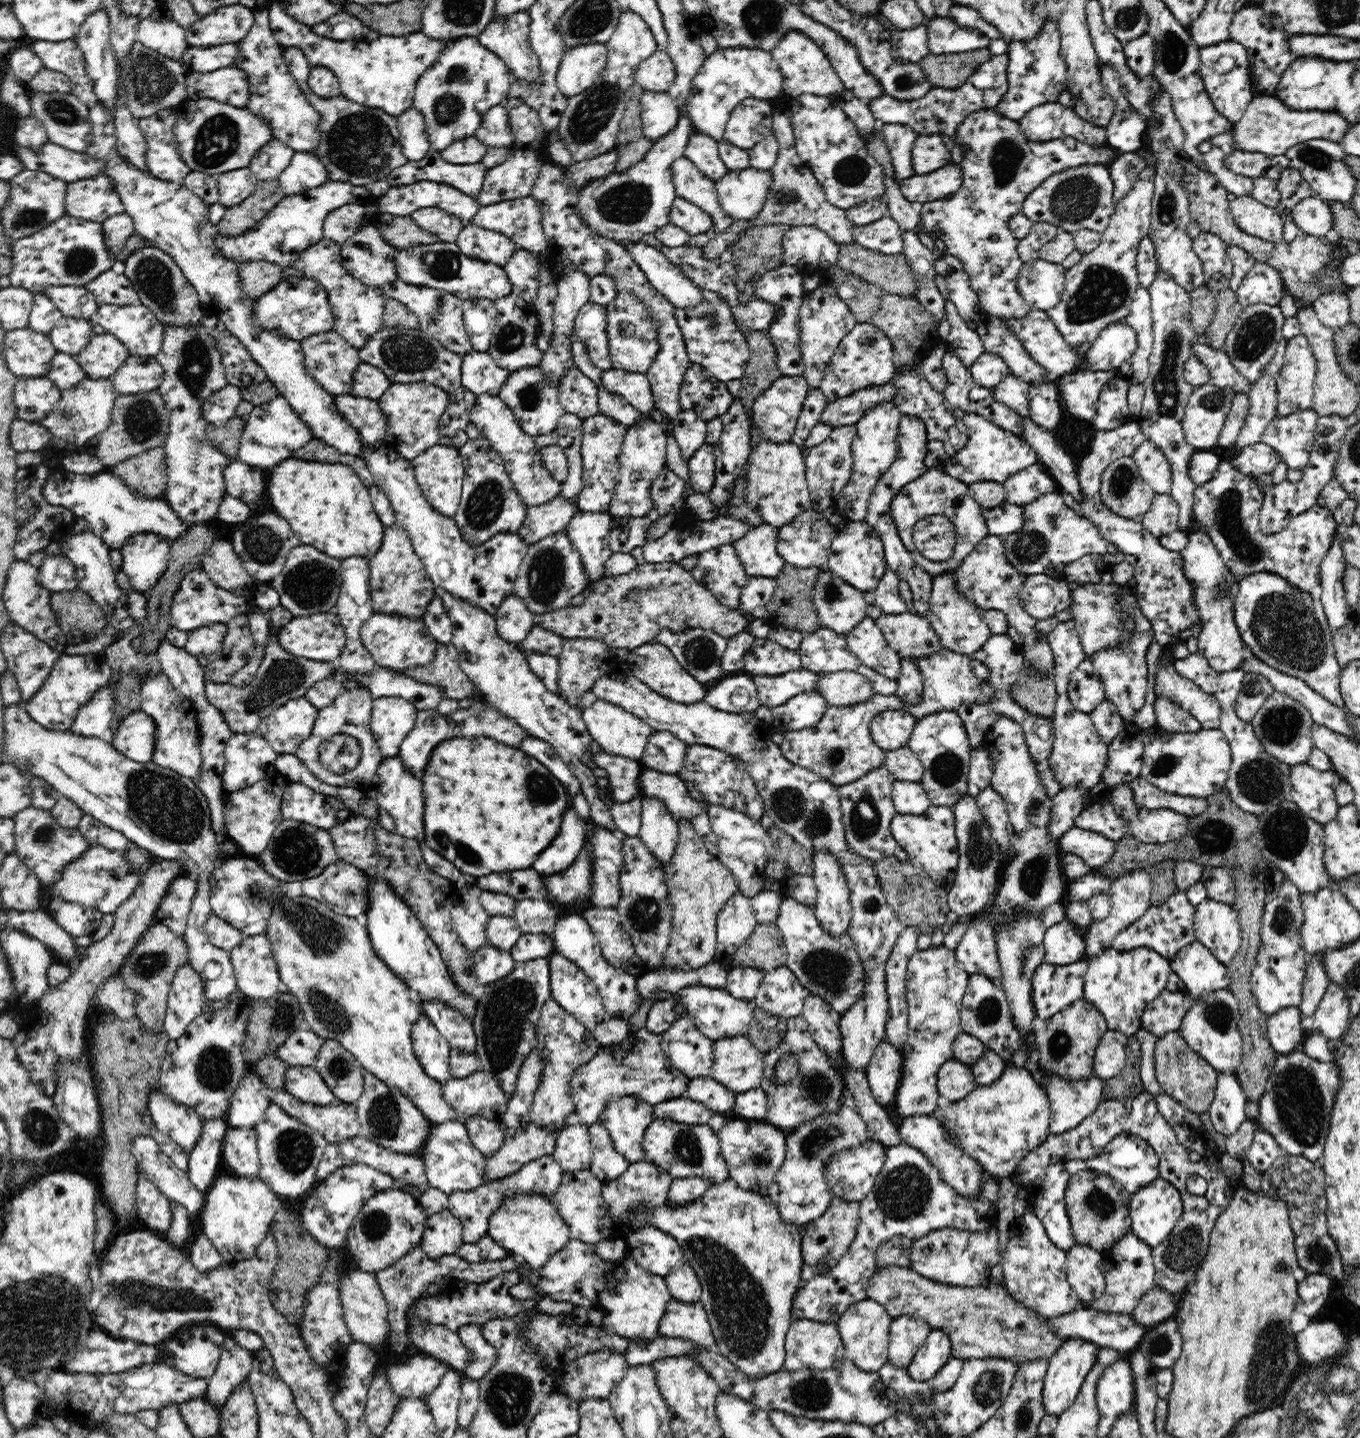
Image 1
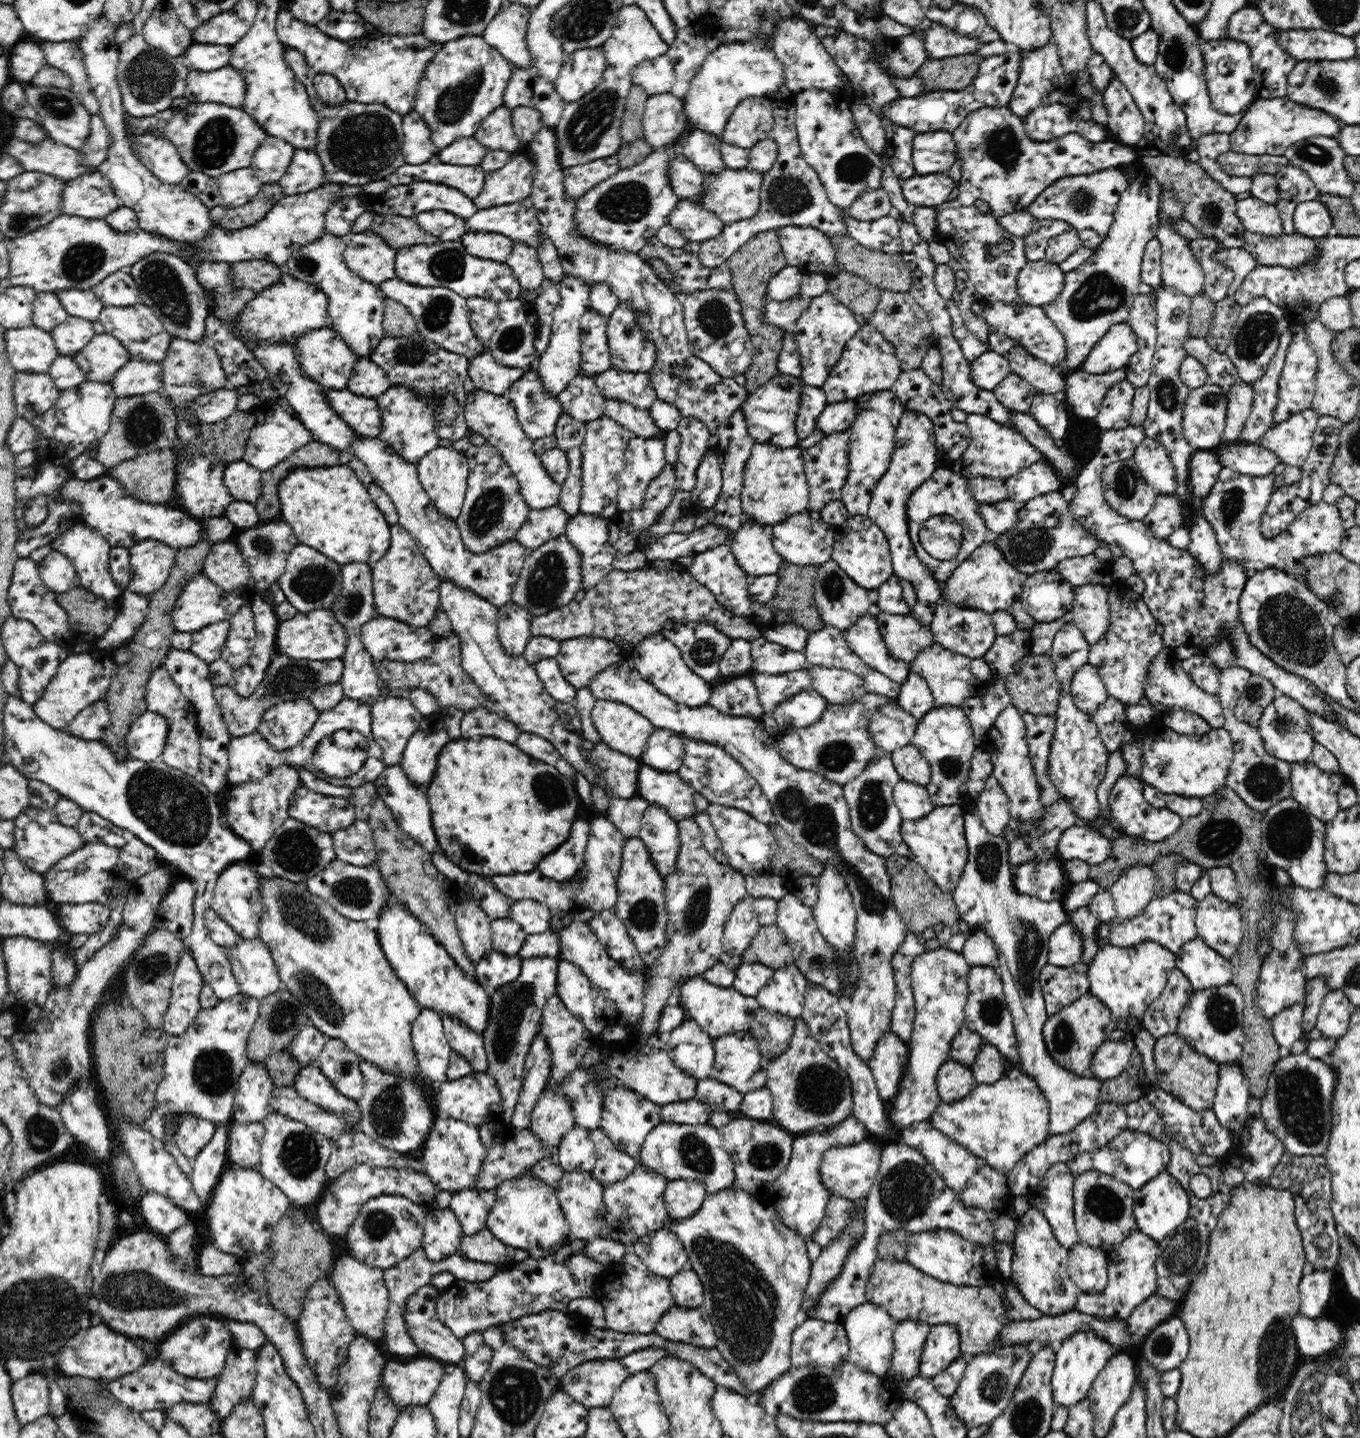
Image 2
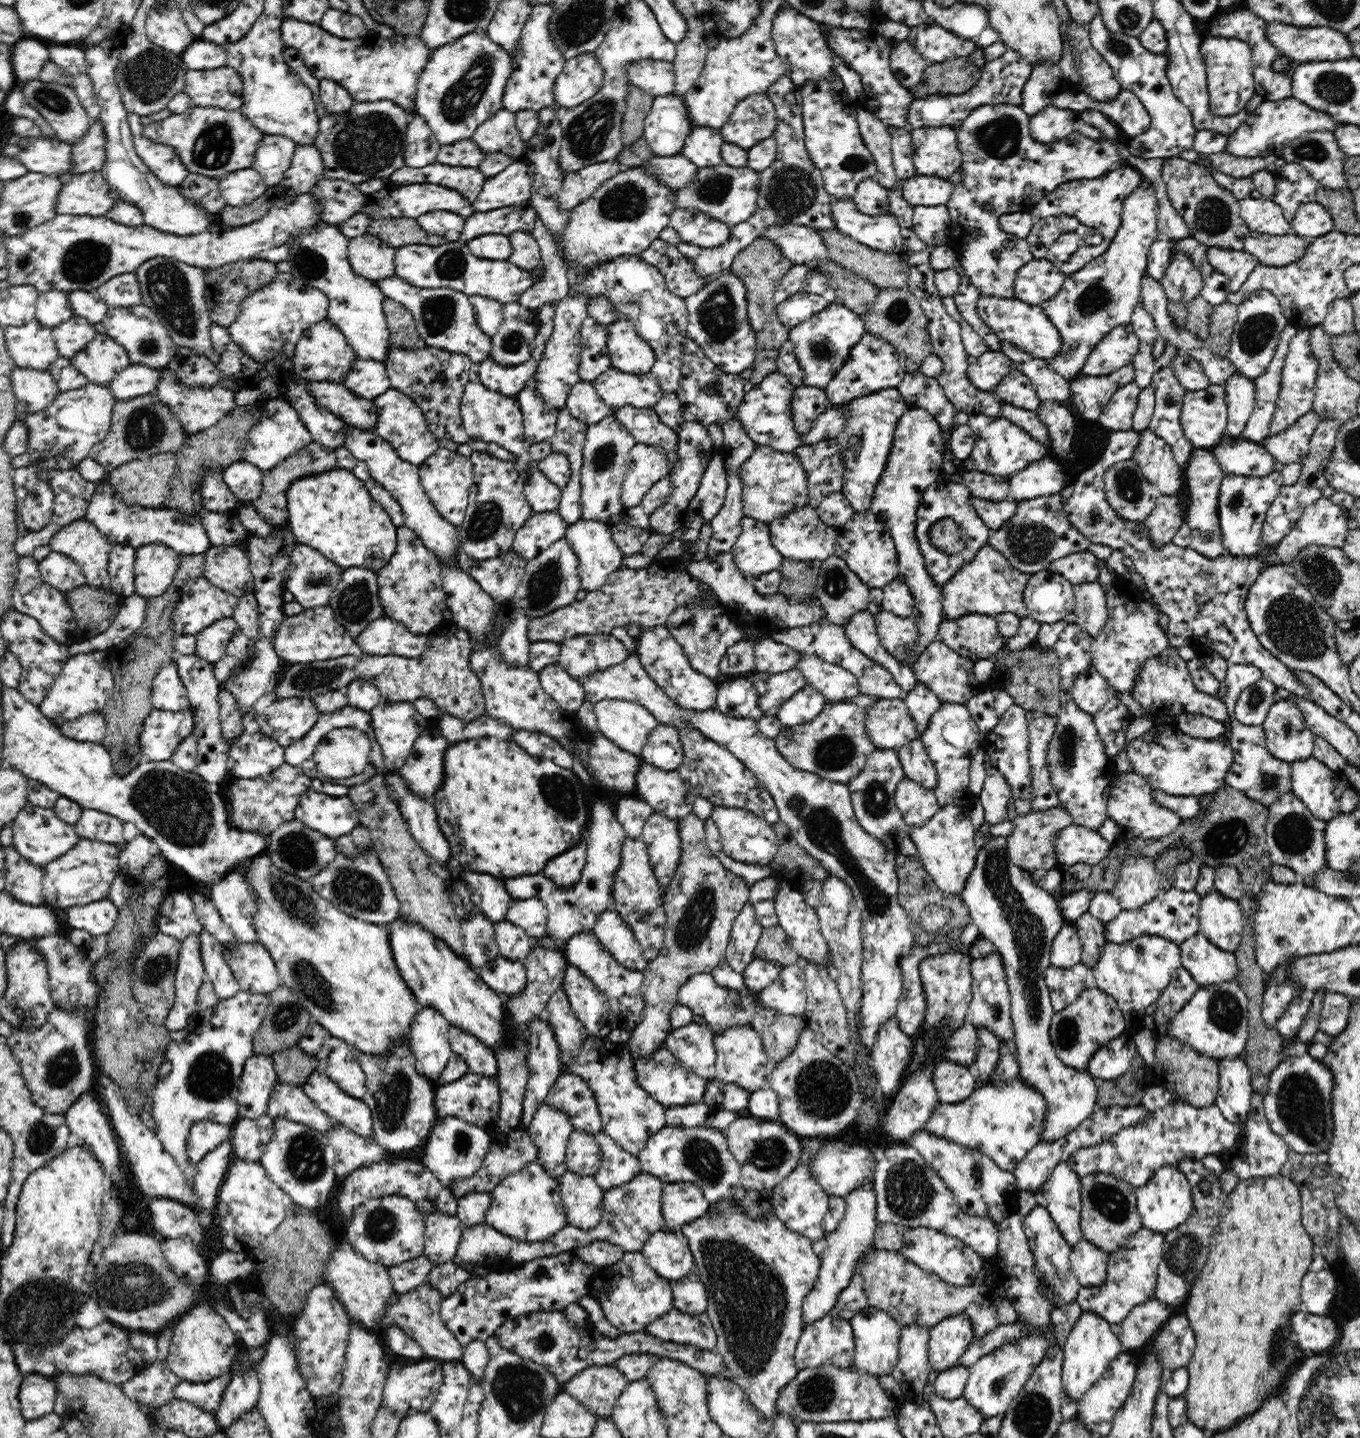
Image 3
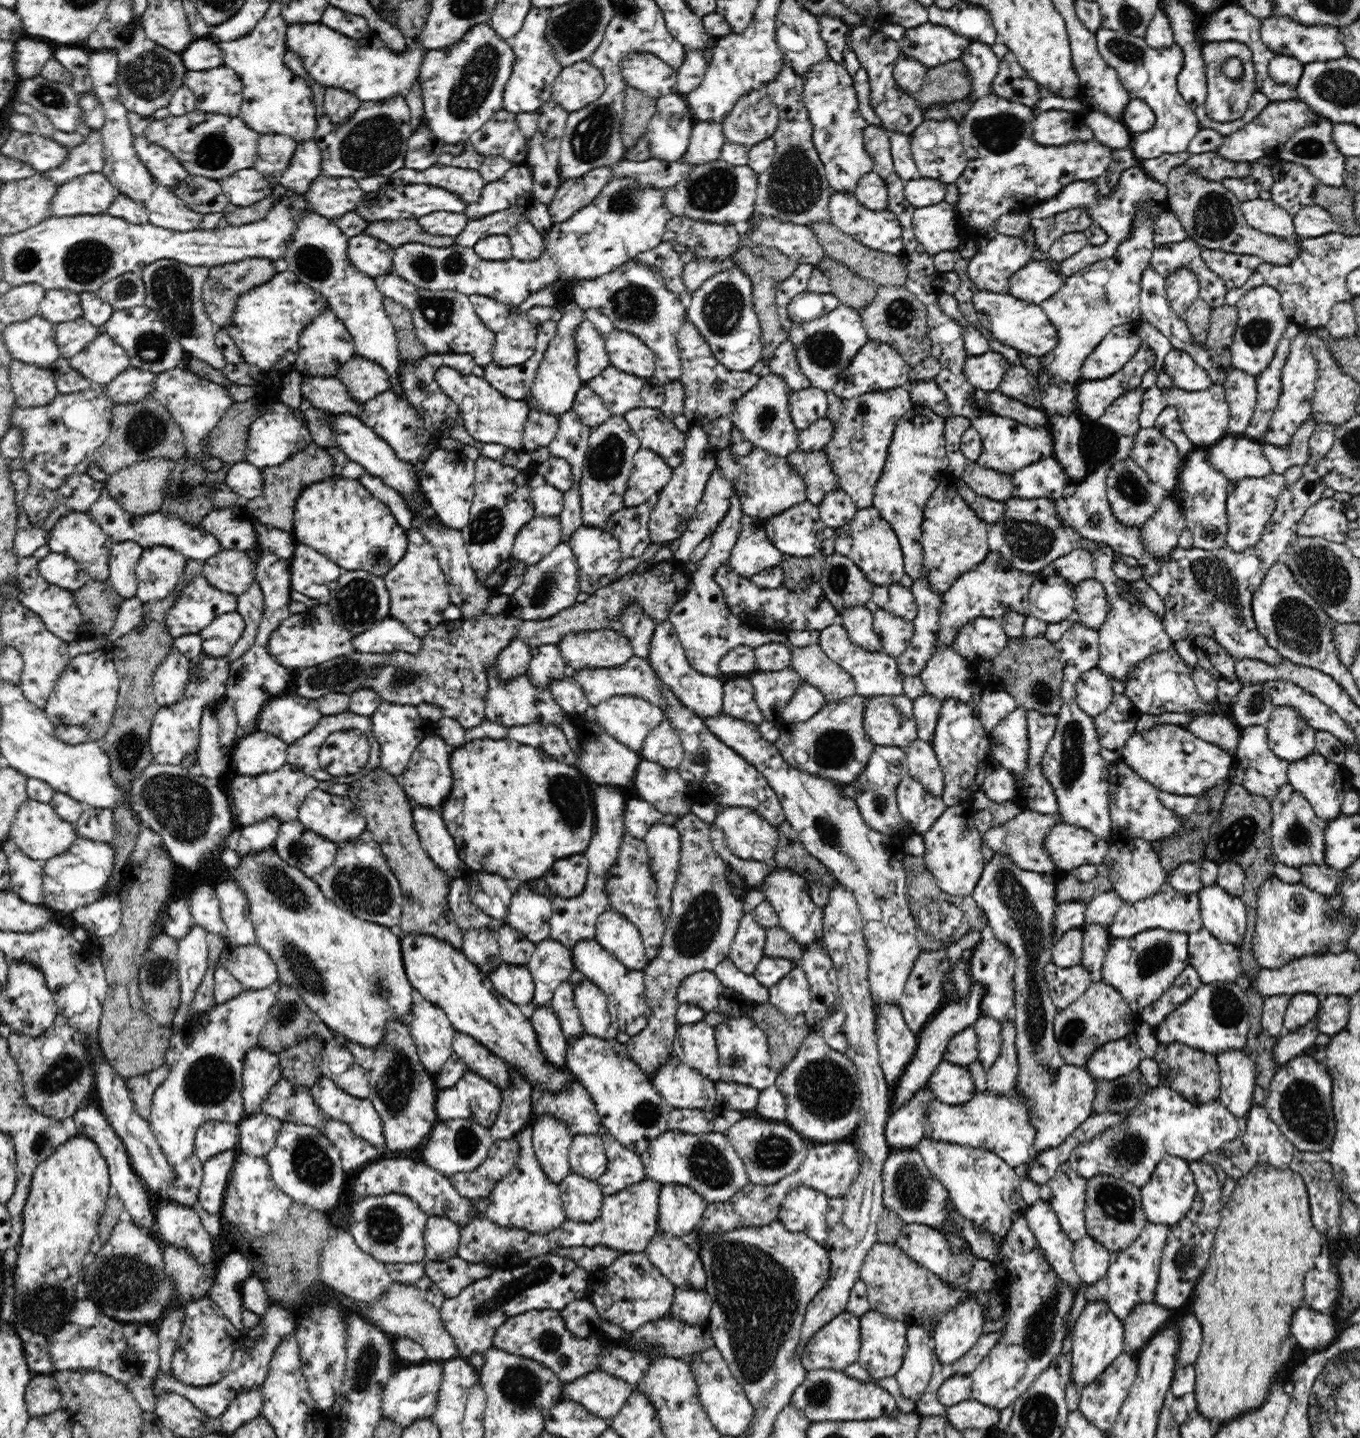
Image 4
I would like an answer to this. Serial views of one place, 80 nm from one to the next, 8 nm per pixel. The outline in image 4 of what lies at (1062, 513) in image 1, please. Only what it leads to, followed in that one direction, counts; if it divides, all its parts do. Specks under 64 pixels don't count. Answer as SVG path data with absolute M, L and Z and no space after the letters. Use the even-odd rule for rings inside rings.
M1010 498L1004 503L1006 510L1000 522L989 526L989 550L998 552L1016 569L1036 574L1057 558L1082 548L1080 535L1057 515L1057 500L1051 498Z

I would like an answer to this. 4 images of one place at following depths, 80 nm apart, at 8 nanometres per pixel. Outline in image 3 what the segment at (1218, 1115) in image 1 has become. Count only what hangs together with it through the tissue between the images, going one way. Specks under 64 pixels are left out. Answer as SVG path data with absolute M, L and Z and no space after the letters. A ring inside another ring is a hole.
M1242 1056L1219 1061L1219 1093L1215 1098L1220 1113L1226 1121L1244 1124L1248 1120L1252 1087L1250 1069Z

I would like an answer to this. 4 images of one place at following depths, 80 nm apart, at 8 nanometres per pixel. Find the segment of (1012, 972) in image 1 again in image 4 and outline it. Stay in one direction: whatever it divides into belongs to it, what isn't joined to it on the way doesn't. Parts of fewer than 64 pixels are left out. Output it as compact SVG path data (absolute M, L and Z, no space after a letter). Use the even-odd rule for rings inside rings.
M994 852L986 861L978 882L974 884L970 897L974 899L978 909L982 911L982 924L986 936L1006 944L1014 957L1014 1028L1016 1029L1015 1047L1019 1062L1019 1075L1015 1090L1029 1100L1033 1108L1033 1123L1035 1126L1035 1146L1032 1152L1046 1150L1058 1146L1076 1130L1090 1115L1094 1114L1093 1100L1095 1099L1095 1081L1086 1068L1066 1063L1060 1056L1060 1050L1054 1037L1053 1022L1058 1014L1051 999L1049 984L1045 979L1045 966L1052 963L1052 947L1056 942L1055 912L1055 877L1044 878L1043 874L1021 870L1015 866L1004 852Z

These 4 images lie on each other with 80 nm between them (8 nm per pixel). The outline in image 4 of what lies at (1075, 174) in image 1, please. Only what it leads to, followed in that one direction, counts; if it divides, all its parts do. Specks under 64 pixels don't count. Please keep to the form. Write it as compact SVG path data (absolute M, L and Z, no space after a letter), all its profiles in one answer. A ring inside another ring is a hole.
M1136 165L1126 168L1124 172L1120 172L1114 190L1108 192L1108 194L1104 194L1104 196L1099 194L1098 187L1093 180L1070 182L1070 184L1066 184L1064 188L1061 188L1058 194L1054 194L1054 196L1041 201L1037 206L1034 206L1026 213L1031 219L1042 220L1072 209L1086 209L1086 213L1088 213L1090 219L1092 219L1092 224L1098 225L1106 232L1108 239L1104 244L1100 244L1100 246L1086 244L1086 246L1080 248L1076 254L1070 256L1068 260L1059 263L1061 274L1067 280L1072 280L1079 272L1082 272L1082 270L1090 266L1090 264L1113 258L1120 242L1123 242L1127 238L1128 232L1130 232L1130 228L1132 228L1132 218L1134 218L1134 210L1136 210L1138 202L1149 202L1149 204L1153 206L1151 217L1155 221L1156 216L1158 216L1160 212L1171 208L1167 197L1167 187L1160 185L1160 183L1154 181L1154 179L1146 176L1142 167Z

